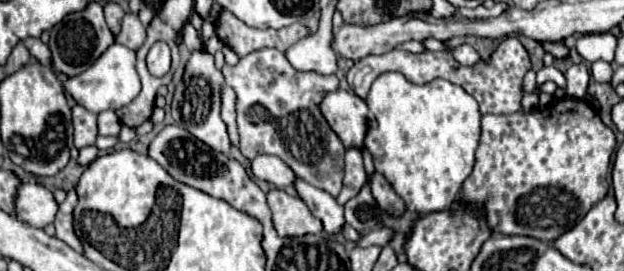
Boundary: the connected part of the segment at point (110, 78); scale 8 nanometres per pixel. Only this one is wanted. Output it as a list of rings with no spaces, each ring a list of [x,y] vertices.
[[[117,42],[107,48],[103,58],[99,58],[91,68],[87,68],[83,74],[79,74],[79,78],[63,78],[63,74],[59,74],[59,72],[57,72],[57,76],[63,82],[65,90],[73,96],[73,100],[95,114],[99,114],[103,110],[119,110],[119,108],[127,106],[141,90],[139,76],[135,70],[135,52]]]

